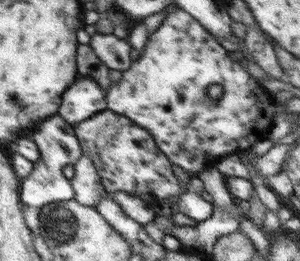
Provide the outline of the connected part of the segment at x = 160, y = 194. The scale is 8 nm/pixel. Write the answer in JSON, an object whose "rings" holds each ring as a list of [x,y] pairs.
{"rings":[[[109,109],[74,125],[81,150],[89,157],[109,192],[124,191],[139,197],[155,209],[169,197],[183,193],[178,172],[166,154],[155,144],[154,138],[126,116]]]}

